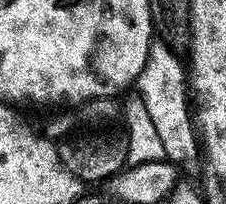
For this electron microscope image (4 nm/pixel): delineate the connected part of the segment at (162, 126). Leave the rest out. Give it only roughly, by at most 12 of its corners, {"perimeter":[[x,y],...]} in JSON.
{"perimeter":[[156,39],[135,90],[165,158],[196,179],[200,143],[185,64]]}

